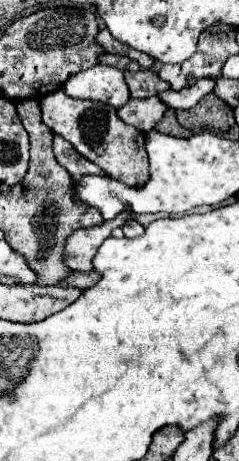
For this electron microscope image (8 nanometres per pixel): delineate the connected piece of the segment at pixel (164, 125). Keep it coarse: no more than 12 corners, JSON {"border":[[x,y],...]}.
{"border":[[167,109],[157,127],[159,133],[191,137],[193,131],[181,127],[175,111]]}

